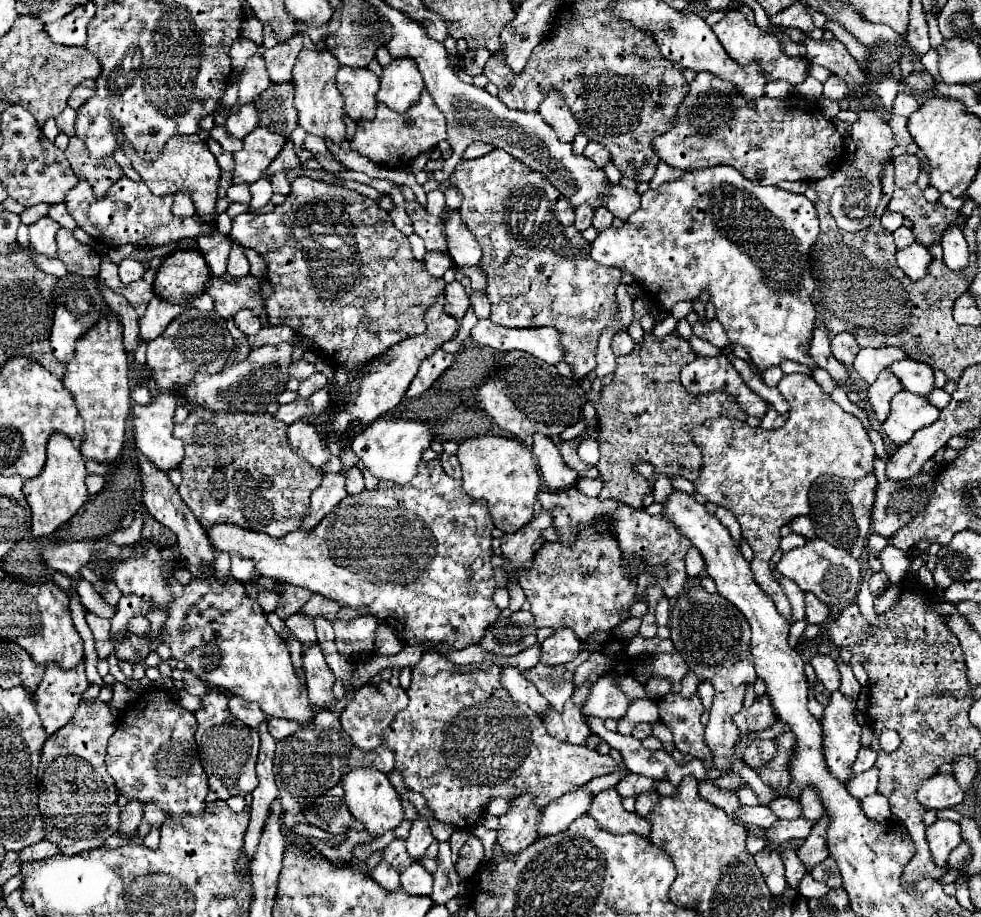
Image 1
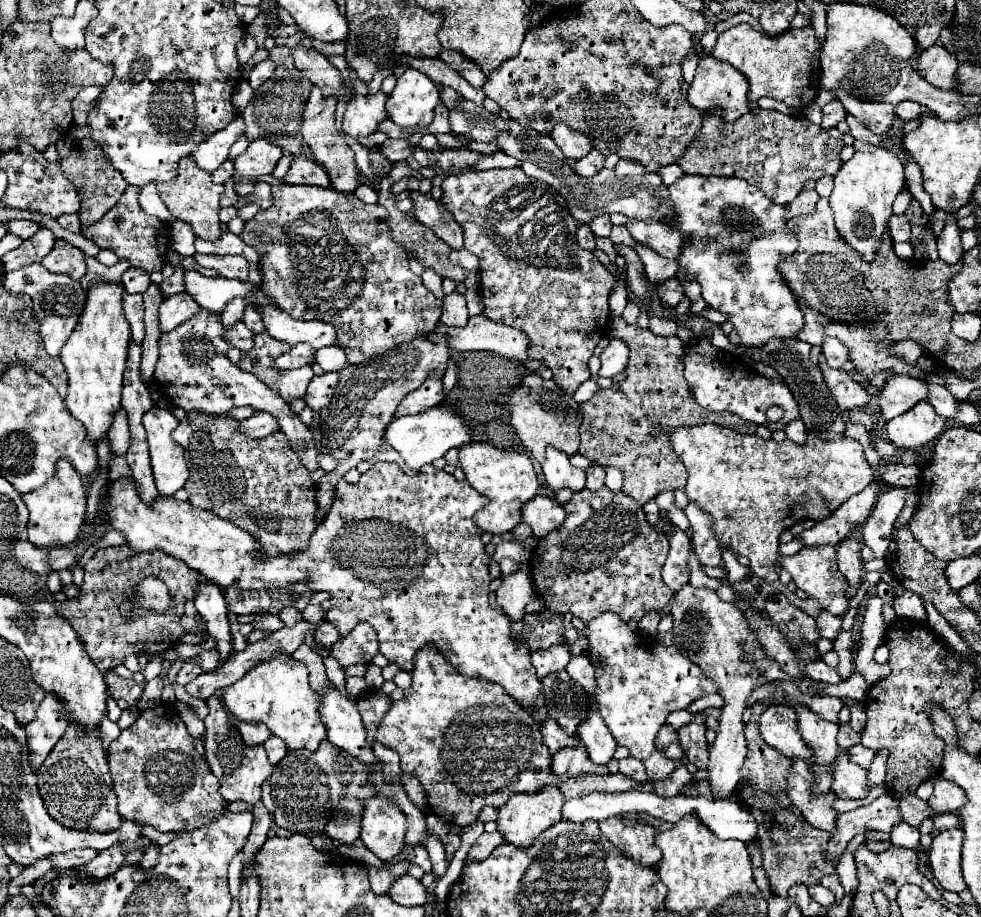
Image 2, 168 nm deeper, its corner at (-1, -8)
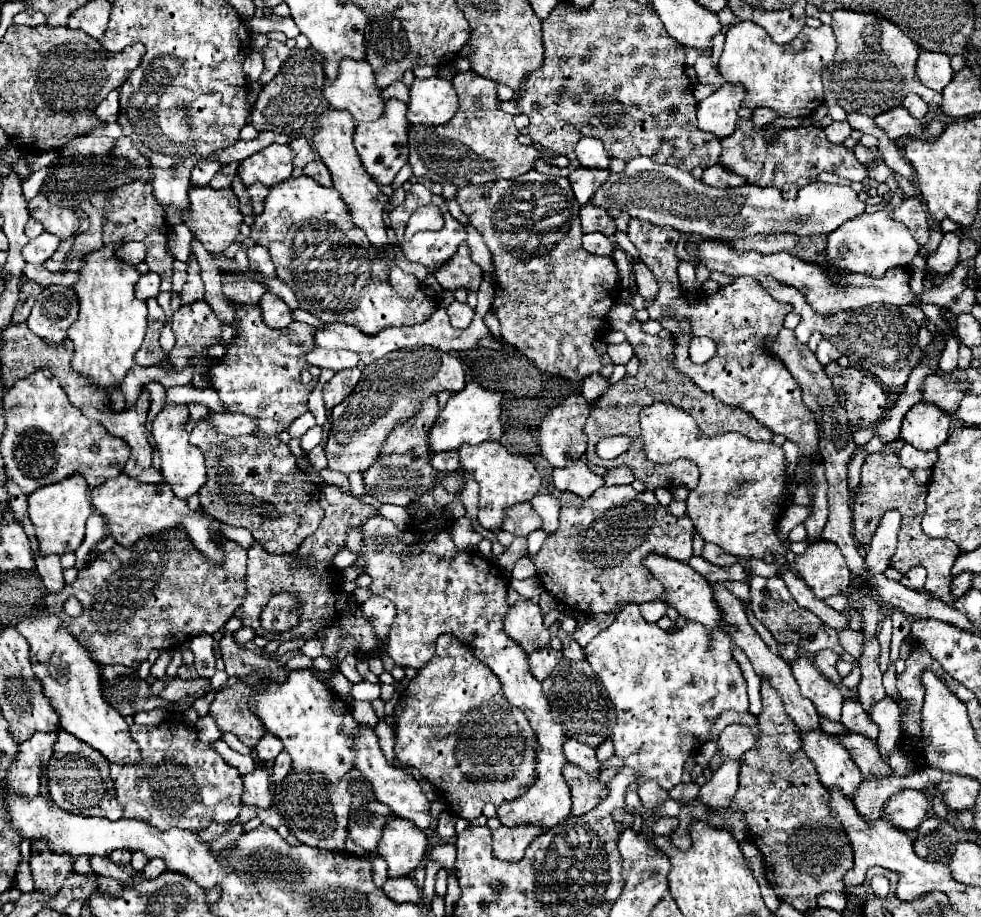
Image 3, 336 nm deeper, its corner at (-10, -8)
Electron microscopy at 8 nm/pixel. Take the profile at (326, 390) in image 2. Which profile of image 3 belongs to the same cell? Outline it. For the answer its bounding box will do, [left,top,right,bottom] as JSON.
[324,368,360,410]

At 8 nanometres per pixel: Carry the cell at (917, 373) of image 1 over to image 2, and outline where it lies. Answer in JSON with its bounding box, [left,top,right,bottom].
[929,384,957,418]

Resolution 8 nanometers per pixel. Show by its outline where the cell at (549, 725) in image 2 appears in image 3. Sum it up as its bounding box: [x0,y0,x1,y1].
[564,738,600,776]

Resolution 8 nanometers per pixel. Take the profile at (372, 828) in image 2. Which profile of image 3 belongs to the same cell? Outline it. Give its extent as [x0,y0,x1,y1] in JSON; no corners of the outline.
[378,818,426,878]

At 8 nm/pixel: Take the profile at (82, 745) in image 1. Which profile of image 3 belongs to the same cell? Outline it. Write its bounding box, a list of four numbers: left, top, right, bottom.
[48,730,124,820]

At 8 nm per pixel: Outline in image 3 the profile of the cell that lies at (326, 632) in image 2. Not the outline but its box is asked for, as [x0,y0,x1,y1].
[302,640,322,658]

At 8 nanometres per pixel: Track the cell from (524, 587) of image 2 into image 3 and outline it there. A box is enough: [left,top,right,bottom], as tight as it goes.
[504,598,550,654]

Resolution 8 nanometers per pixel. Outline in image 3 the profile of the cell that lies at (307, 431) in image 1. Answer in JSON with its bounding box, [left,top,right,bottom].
[168,302,222,388]

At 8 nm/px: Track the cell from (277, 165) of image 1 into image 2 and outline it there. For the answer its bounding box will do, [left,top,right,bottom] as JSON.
[283,154,331,188]

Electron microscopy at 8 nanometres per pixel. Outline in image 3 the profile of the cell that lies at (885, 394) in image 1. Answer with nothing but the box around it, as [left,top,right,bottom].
[922,374,964,414]

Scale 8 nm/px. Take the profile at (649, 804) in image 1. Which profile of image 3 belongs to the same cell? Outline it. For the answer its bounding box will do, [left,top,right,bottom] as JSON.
[652,818,679,836]

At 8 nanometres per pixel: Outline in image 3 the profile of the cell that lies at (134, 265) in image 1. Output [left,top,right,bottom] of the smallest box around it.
[136,272,160,300]

